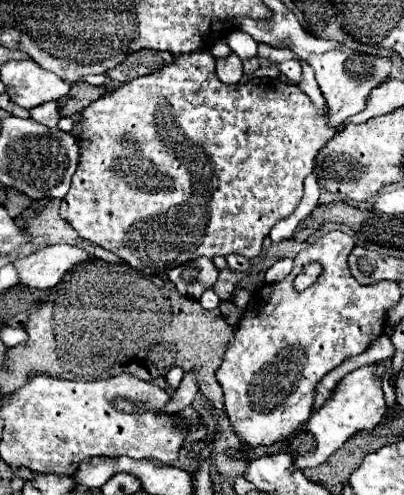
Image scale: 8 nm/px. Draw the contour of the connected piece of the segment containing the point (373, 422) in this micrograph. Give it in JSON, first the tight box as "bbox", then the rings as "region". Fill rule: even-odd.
{"bbox":[294,365,386,469],"region":[[[366,365],[348,373],[336,387],[334,397],[324,407],[314,411],[312,417],[306,421],[304,427],[308,433],[314,435],[316,449],[314,453],[298,455],[294,459],[294,467],[296,469],[318,467],[330,457],[330,453],[334,453],[340,445],[344,445],[350,435],[362,429],[374,429],[384,417],[384,413],[386,413],[386,401],[384,401],[384,391],[382,391],[382,379],[376,377],[376,365]]]}

